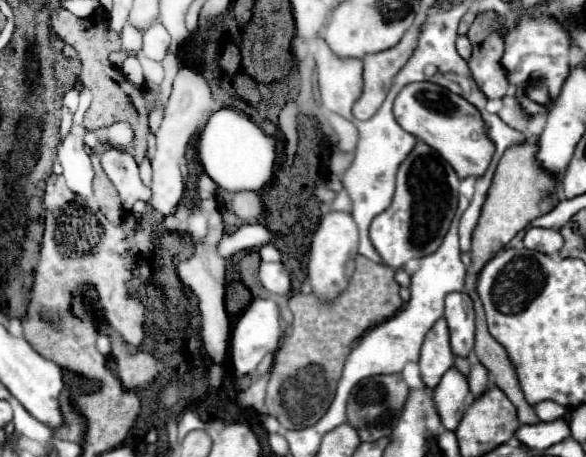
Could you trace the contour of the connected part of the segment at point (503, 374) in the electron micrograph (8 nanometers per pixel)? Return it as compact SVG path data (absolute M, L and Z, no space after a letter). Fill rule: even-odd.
M475 315L475 355L477 359L487 367L489 381L497 385L509 401L517 409L517 417L525 425L539 423L539 417L535 415L535 409L525 401L525 395L521 393L521 385L517 381L517 373L503 349L503 345L491 337L485 325L485 315Z

